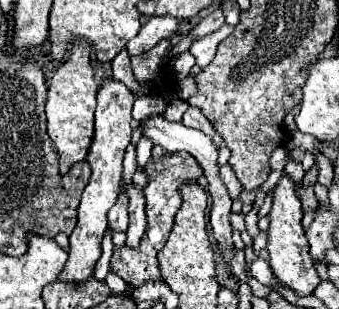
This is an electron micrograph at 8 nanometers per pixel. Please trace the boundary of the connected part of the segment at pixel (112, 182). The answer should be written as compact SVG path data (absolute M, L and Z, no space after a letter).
M105 80L97 92L97 110L95 110L95 134L87 152L87 162L91 166L89 184L83 190L81 204L77 210L77 226L69 236L69 258L67 266L59 274L65 282L85 282L95 268L95 262L101 256L101 238L107 230L107 212L117 202L117 192L123 174L123 156L131 142L131 106L133 92L119 80Z

